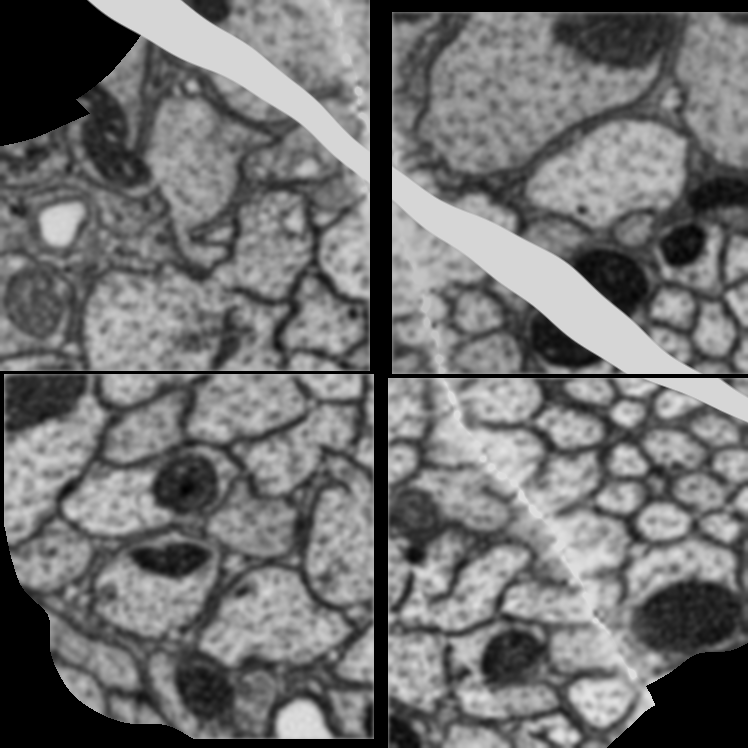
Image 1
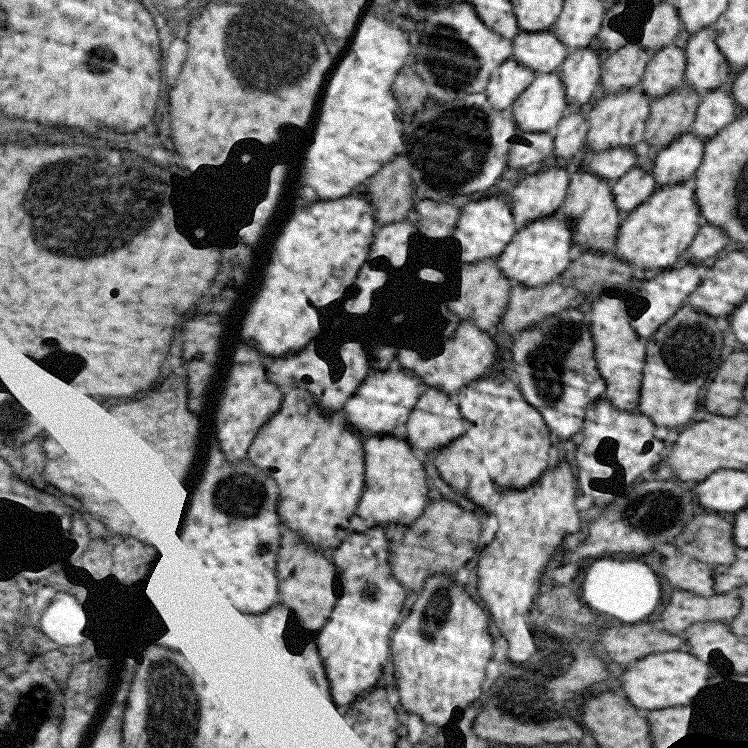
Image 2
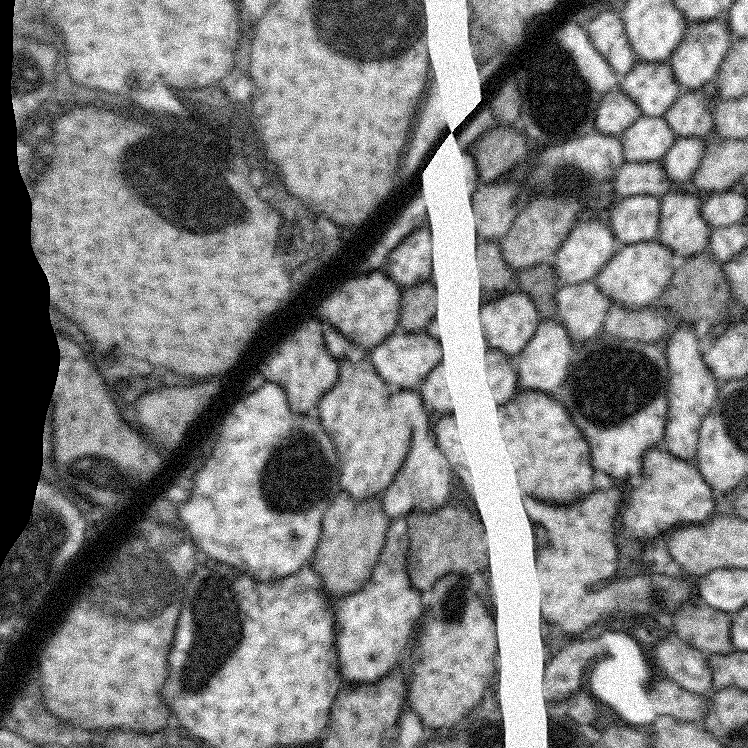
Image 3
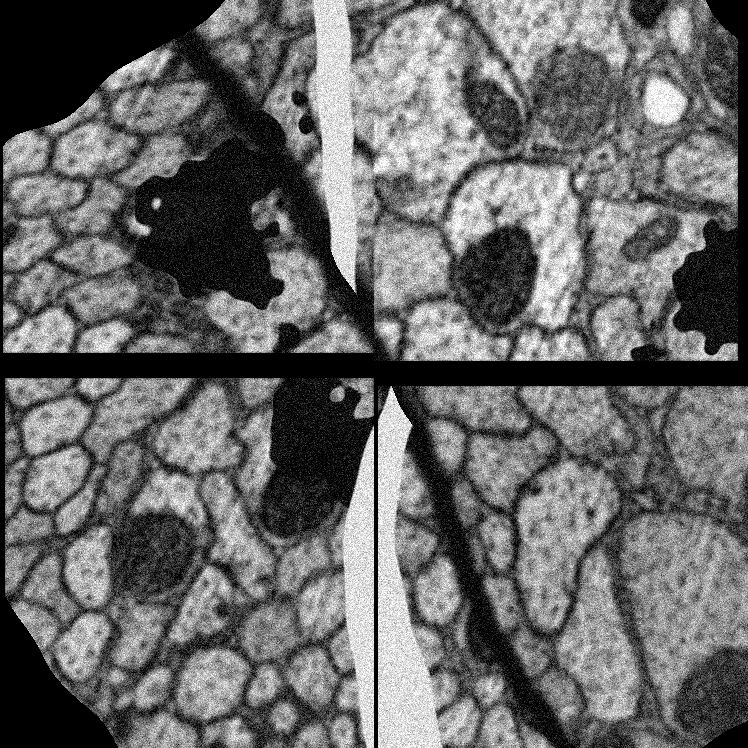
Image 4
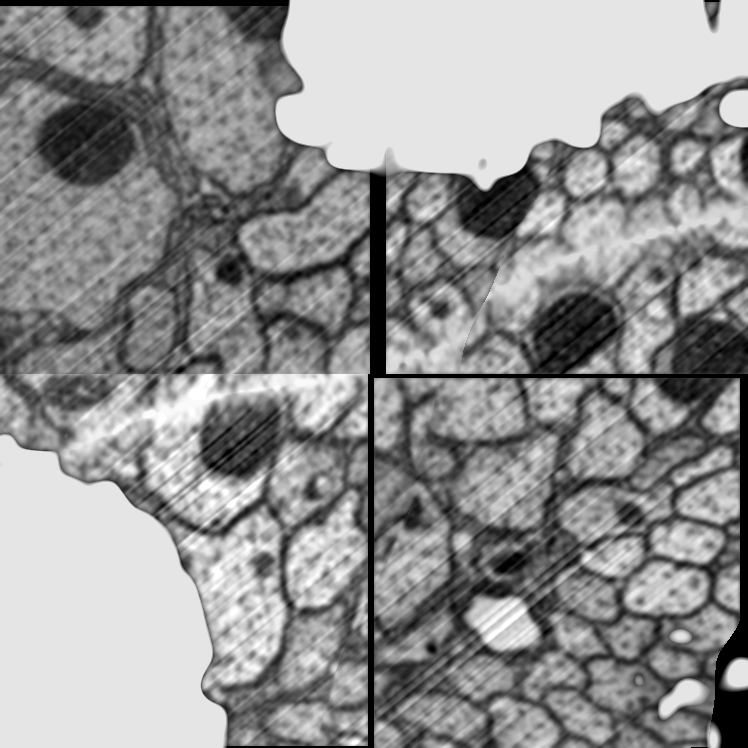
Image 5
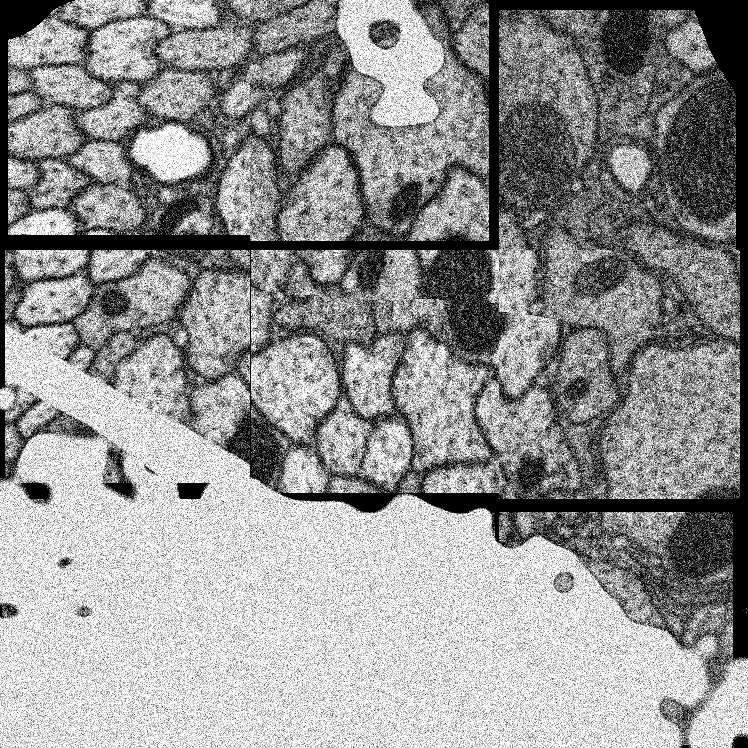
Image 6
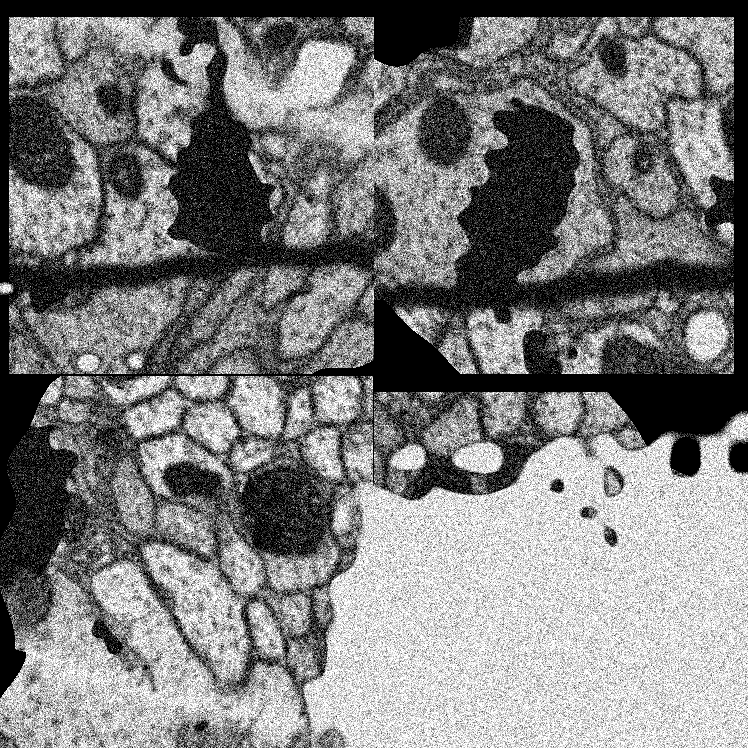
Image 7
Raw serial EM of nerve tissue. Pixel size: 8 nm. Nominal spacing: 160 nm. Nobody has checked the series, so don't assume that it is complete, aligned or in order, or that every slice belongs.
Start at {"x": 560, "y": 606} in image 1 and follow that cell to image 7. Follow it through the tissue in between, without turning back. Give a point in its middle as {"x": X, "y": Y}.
{"x": 458, "y": 433}

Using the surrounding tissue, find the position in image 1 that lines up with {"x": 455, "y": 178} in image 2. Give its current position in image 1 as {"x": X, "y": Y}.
{"x": 560, "y": 351}

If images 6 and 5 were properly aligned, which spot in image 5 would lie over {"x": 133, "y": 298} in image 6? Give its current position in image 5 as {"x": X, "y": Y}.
{"x": 595, "y": 510}

